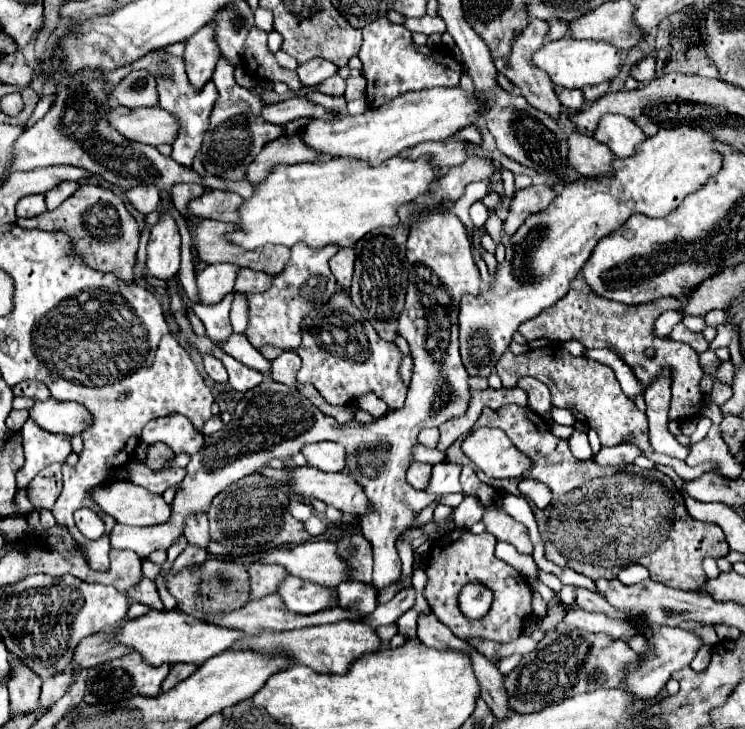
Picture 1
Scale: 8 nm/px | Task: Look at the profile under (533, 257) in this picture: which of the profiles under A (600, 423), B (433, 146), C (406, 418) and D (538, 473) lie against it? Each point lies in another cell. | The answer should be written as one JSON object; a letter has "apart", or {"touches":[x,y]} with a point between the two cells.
{"A":{"touches":[499,358]},"B":"apart","C":{"touches":[458,330]},"D":"apart"}

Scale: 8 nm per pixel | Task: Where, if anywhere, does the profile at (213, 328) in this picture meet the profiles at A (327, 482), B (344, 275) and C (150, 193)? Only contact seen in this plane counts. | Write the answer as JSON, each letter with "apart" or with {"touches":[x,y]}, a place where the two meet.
{"A":"apart","B":"apart","C":"apart"}

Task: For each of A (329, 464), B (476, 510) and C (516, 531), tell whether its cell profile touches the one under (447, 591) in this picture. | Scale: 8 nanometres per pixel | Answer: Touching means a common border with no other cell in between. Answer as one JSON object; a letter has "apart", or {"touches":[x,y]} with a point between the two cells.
{"A":"apart","B":{"touches":[463,528]},"C":{"touches":[493,535]}}

